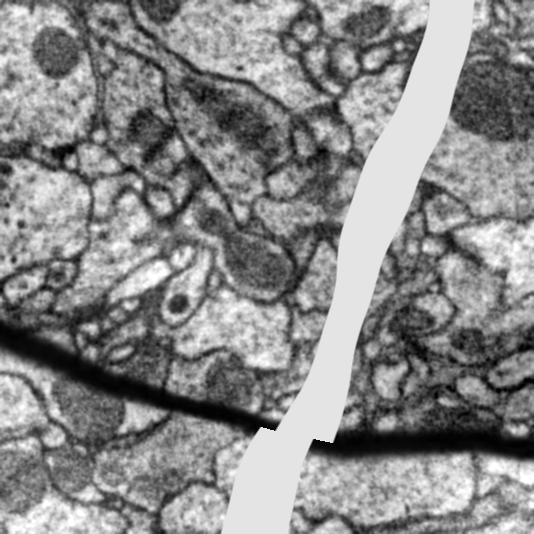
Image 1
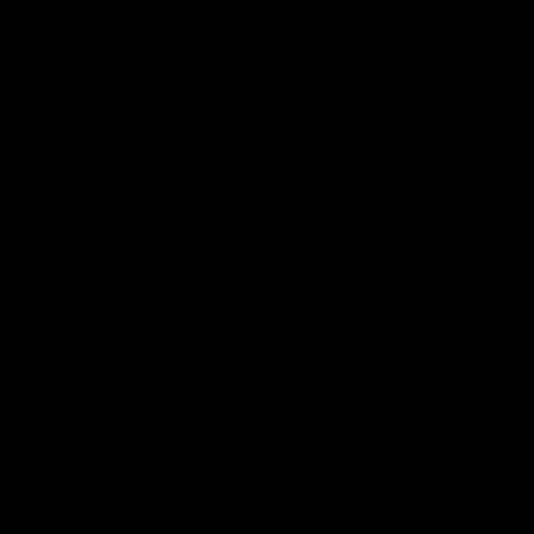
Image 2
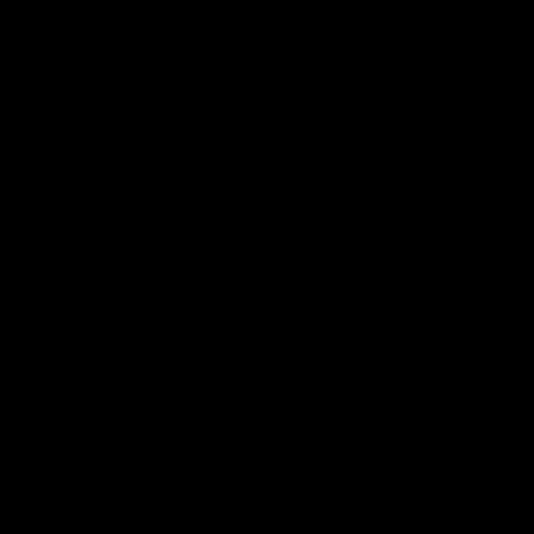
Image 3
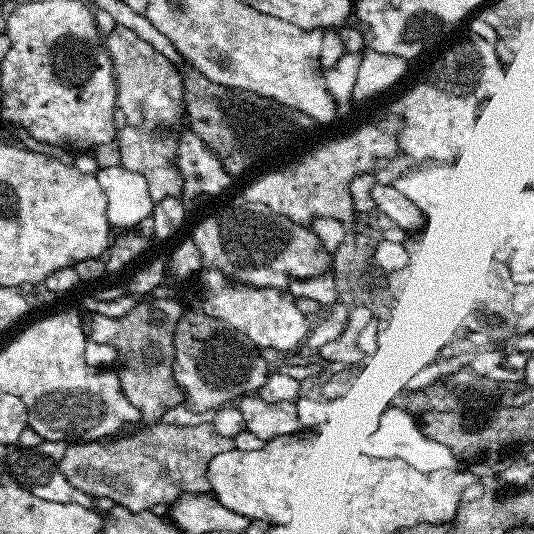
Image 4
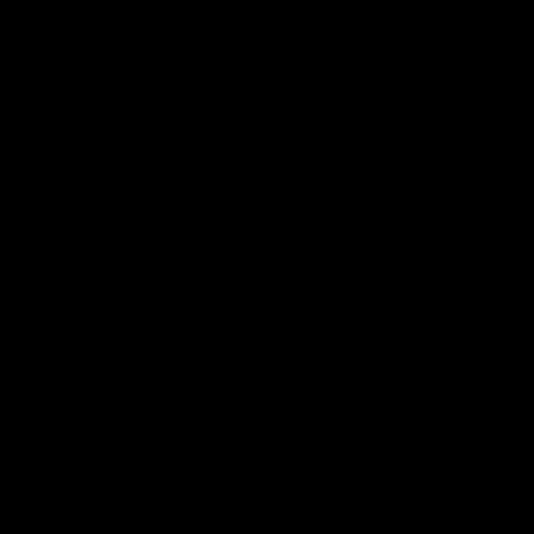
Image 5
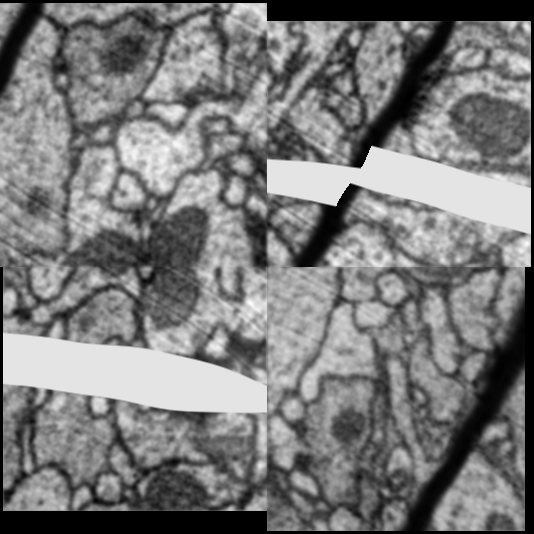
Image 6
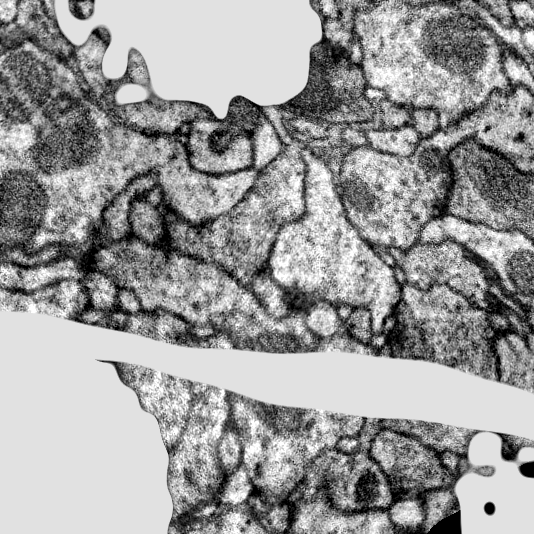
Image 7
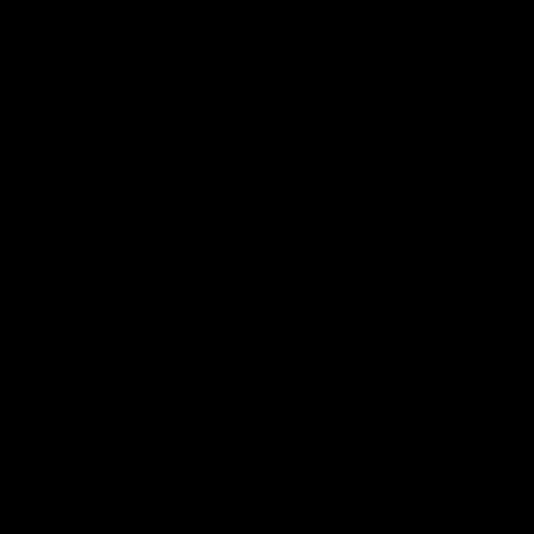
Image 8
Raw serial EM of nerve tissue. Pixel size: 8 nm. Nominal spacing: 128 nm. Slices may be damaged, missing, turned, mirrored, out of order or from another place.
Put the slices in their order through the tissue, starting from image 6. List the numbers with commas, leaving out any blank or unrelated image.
6, 4, 1, 7

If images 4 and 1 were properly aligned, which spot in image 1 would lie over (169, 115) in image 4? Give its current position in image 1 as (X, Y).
(156, 116)

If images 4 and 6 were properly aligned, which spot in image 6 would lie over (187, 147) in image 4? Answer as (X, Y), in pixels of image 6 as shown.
(376, 254)

